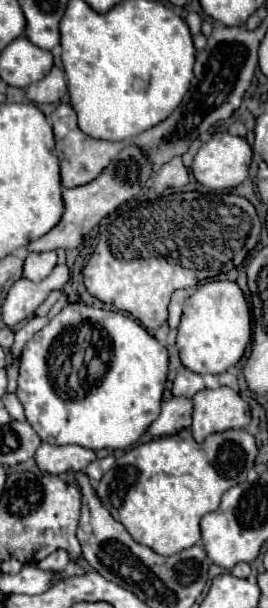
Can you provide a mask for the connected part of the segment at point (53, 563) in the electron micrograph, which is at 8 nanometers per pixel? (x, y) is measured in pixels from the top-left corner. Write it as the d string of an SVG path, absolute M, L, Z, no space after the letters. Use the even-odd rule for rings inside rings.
M60 548L60 550L52 552L48 558L40 560L40 562L38 562L38 566L40 566L42 570L56 570L56 572L62 572L62 570L66 568L66 564L68 564L68 562L70 562L68 552Z

